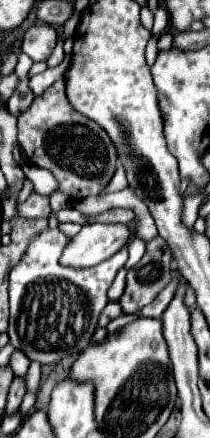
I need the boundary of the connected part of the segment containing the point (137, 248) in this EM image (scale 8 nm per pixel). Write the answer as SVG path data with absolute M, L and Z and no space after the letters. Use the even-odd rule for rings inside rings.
M139 238L131 239L131 242L128 244L128 254L129 258L126 262L126 268L130 268L132 264L137 264L146 250L146 244L144 241Z

